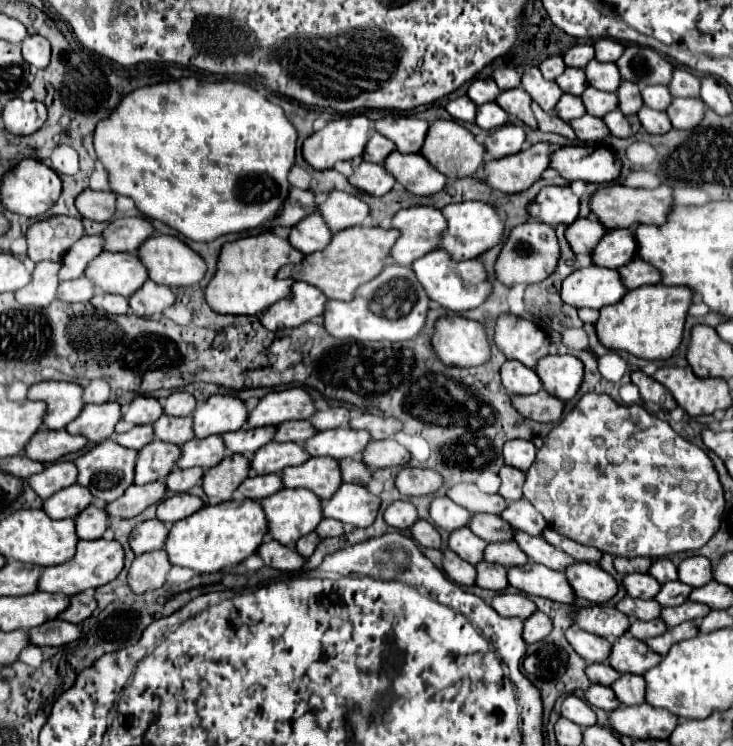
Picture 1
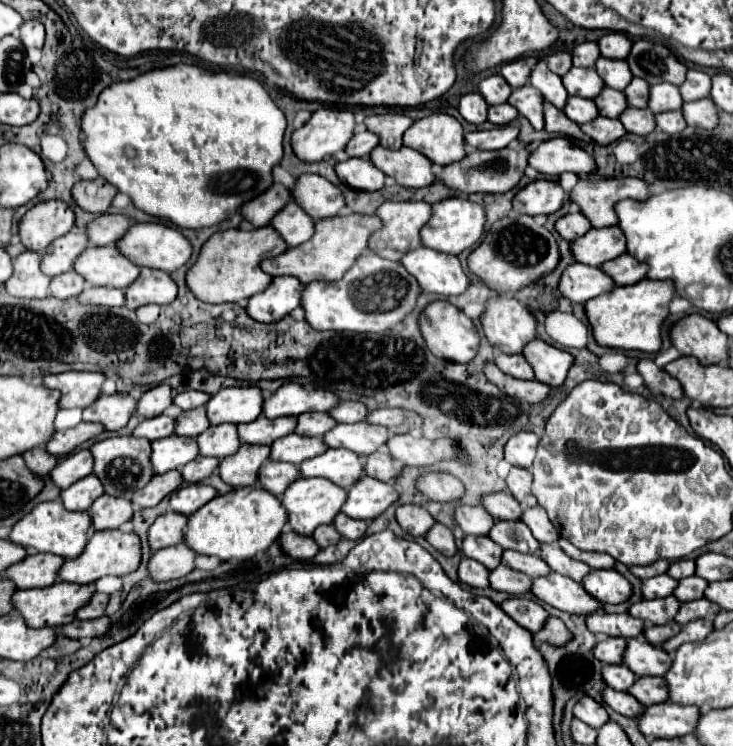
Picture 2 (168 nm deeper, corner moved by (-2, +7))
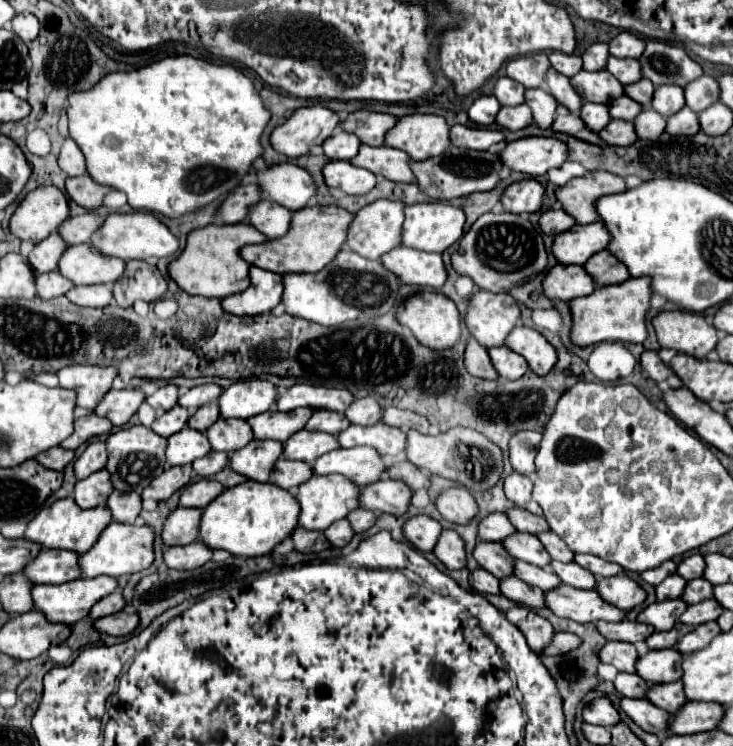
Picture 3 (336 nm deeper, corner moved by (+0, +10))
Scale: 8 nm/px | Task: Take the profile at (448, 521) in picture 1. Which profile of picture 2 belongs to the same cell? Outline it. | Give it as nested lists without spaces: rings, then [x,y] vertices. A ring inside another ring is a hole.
[[[458,505],[454,511],[456,525],[466,535],[488,535],[490,527],[494,525],[494,519],[490,513],[482,511],[482,507],[470,507],[470,505]]]

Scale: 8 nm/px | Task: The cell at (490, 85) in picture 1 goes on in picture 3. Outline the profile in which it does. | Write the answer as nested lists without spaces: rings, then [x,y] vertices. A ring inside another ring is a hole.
[[[498,78],[494,86],[494,96],[502,106],[518,106],[524,102],[526,88],[522,84],[516,84],[510,78]]]

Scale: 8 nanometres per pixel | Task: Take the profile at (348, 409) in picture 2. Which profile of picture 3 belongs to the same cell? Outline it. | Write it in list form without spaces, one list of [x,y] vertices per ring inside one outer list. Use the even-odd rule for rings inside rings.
[[[368,396],[368,398],[360,398],[356,400],[344,414],[352,424],[360,424],[360,426],[372,426],[380,422],[380,404],[376,398]]]

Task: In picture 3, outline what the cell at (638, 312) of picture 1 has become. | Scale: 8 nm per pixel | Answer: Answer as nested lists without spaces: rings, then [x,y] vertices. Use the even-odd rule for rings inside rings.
[[[646,276],[642,278],[630,278],[622,284],[614,286],[598,286],[590,296],[570,300],[570,312],[572,312],[572,328],[570,328],[570,340],[576,346],[590,346],[598,342],[628,342],[638,344],[644,342],[646,332],[646,312],[650,308],[650,280]]]

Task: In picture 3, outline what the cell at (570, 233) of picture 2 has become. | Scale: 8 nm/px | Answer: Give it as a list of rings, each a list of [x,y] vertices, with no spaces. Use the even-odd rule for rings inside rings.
[[[546,210],[546,212],[540,216],[538,224],[540,224],[540,228],[542,228],[544,234],[556,236],[556,234],[566,232],[568,228],[572,228],[572,226],[576,224],[576,220],[574,220],[570,214],[566,214],[564,210]]]

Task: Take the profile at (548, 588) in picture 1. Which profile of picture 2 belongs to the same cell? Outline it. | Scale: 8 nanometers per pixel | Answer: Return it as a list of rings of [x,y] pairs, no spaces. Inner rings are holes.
[[[550,571],[546,579],[532,579],[532,593],[540,601],[566,613],[588,615],[602,607],[602,603],[586,593],[580,583],[574,583],[574,579],[558,575],[556,571]]]

